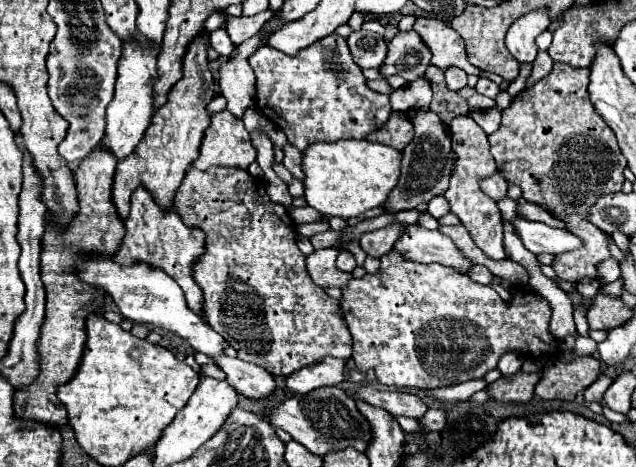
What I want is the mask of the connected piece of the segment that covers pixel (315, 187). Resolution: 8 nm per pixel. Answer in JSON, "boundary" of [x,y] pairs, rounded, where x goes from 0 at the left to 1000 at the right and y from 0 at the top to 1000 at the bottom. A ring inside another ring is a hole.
{"boundary":[[[542,298],[542,302],[527,302],[527,306],[498,306],[489,310],[476,328],[476,370],[480,370],[480,430],[492,448],[498,448],[508,460],[530,460],[539,469],[564,465],[574,452],[602,439],[612,422],[612,413],[624,400],[627,379],[631,379],[631,340],[634,328],[624,323],[621,315],[602,310],[602,306],[586,306],[577,298]]]}

